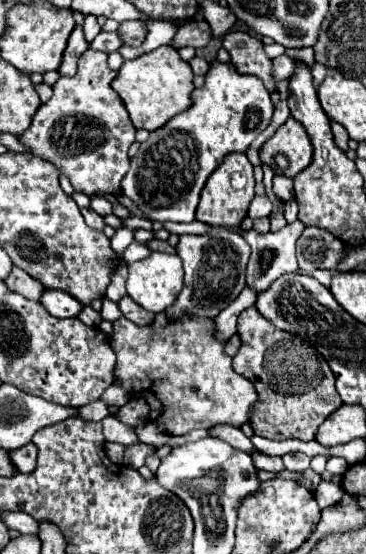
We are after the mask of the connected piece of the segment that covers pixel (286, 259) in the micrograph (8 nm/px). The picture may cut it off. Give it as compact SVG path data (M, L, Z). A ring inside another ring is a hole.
M295 220L293 224L287 224L285 228L281 228L279 232L267 232L267 234L259 234L253 228L251 230L243 230L243 228L235 228L251 246L251 258L247 264L247 284L249 286L257 286L257 292L265 290L265 286L271 286L273 280L277 280L281 274L287 272L297 272L299 264L297 264L297 256L295 256L295 244L301 236L301 232L305 230L305 226Z

